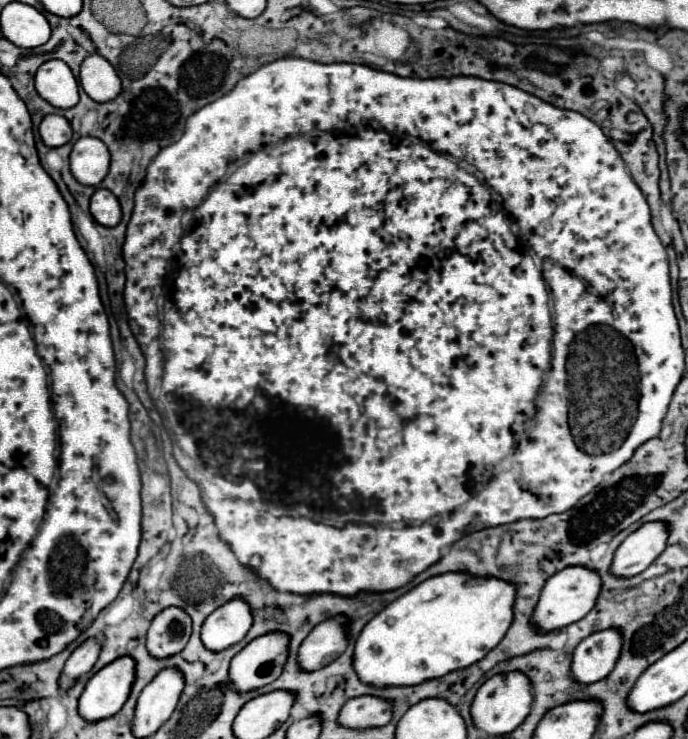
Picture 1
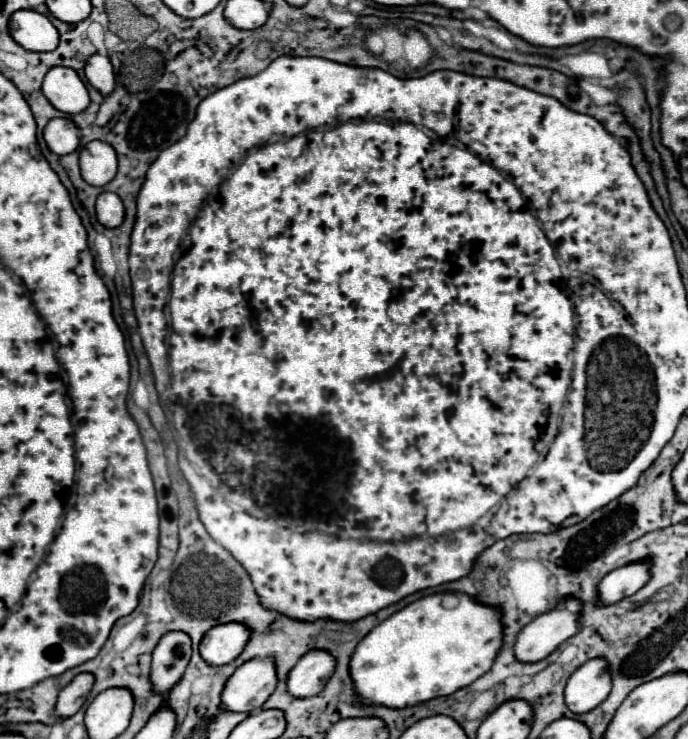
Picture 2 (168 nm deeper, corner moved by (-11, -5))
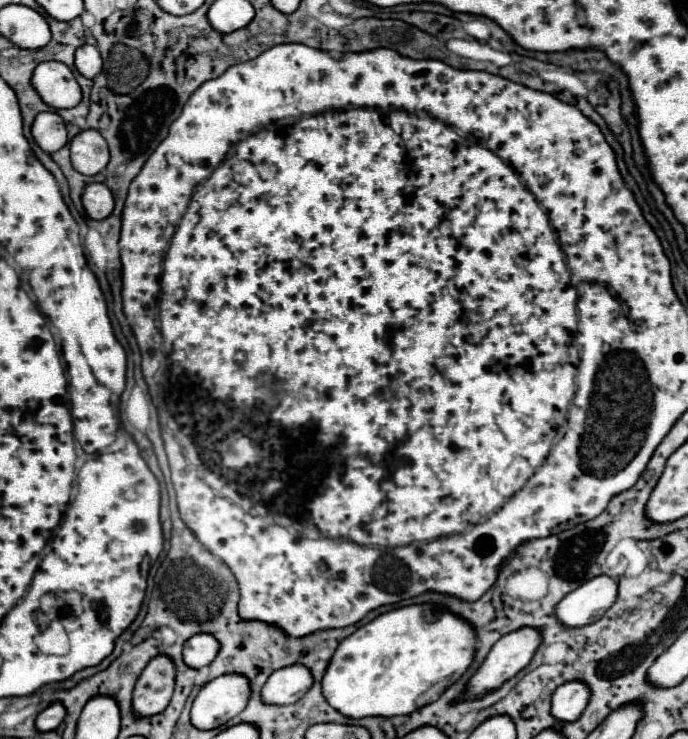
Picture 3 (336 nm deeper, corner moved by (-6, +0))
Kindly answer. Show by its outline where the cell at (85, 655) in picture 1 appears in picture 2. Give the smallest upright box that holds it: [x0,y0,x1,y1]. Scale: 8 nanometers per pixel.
[54,673,94,719]

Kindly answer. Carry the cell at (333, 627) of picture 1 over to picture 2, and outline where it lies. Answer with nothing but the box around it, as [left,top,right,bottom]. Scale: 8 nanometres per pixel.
[286,651,336,699]

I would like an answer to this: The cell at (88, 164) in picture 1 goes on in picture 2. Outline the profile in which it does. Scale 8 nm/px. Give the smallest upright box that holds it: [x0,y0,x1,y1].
[80,141,116,187]

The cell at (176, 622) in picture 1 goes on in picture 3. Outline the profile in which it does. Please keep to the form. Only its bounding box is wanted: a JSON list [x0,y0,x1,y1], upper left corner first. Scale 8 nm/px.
[133,654,175,716]

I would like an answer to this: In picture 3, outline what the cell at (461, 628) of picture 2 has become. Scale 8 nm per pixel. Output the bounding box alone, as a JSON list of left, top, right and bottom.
[323,604,475,718]

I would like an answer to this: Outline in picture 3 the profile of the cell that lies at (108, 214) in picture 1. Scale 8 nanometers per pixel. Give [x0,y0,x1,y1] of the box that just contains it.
[83,184,113,220]

